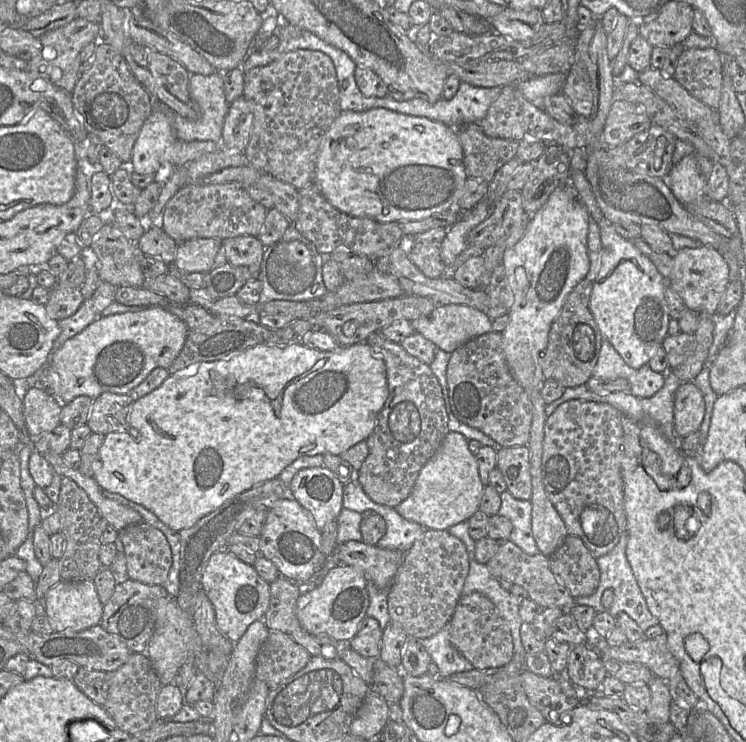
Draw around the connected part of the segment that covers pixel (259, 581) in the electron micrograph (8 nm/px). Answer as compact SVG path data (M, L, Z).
M227 550L212 554L202 575L201 589L213 605L218 629L233 643L242 637L251 623L263 620L269 606L269 583L258 575L252 565Z

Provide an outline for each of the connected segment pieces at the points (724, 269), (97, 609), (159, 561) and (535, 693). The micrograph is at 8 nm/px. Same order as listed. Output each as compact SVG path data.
M711 246L683 248L673 257L673 268L667 280L669 285L683 300L686 308L699 315L712 316L722 299L729 283L729 266L721 254Z
M60 580L47 591L44 600L54 632L82 631L101 623L104 605L92 580Z
M145 523L118 531L124 545L128 577L148 585L162 585L172 565L170 545L165 535Z
M524 670L521 674L521 683L529 701L542 713L546 721L559 726L561 725L560 716L584 701L582 693L566 678L565 673L557 674L561 675L557 678L546 678Z

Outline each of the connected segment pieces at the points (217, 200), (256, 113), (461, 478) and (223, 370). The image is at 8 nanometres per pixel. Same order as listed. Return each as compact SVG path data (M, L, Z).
M238 183L185 185L166 204L162 214L162 229L178 244L197 238L225 240L242 235L258 237L267 211Z
M298 49L282 54L266 66L244 72L243 97L253 112L250 139L244 154L263 173L302 189L315 180L316 161L323 137L340 115L339 88L332 60L320 51Z
M449 431L434 455L420 470L409 496L396 506L405 519L427 529L447 530L462 521L468 521L479 509L485 485L482 484L478 464L468 448L468 439Z
M366 343L339 346L332 351L310 349L304 344L255 345L241 353L222 360L196 362L169 375L152 392L133 401L123 425L114 425L105 435L93 463L92 478L102 490L118 493L140 504L154 513L169 528L180 531L195 525L202 517L211 513L227 500L259 483L278 477L278 475L297 458L317 454L340 455L360 441L365 441L372 433L377 417L389 395L386 366L383 359L376 355Z

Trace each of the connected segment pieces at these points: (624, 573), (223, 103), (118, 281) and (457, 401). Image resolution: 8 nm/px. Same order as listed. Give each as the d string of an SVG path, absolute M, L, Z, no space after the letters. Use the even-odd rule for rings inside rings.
M626 530L626 532L620 537L617 545L608 554L600 556L597 559L600 570L600 582L596 591L590 596L581 596L575 598L575 603L577 605L593 607L598 613L607 611L613 617L616 617L619 613L624 612L645 632L648 628L659 624L659 621L649 611L646 600L627 559L627 543L628 535ZM606 589L612 589L614 592L614 600L609 609L605 609L601 602L602 595Z
M215 71L210 75L191 74L189 90L200 108L200 118L190 121L171 112L176 138L185 142L221 143L223 123L229 107L225 98L222 72Z
M106 222L90 247L98 258L101 281L116 287L142 287L145 276L141 260L145 254L115 226Z
M490 331L451 352L446 381L452 412L460 422L492 438L497 448L528 445L533 404L510 373L502 347L502 333Z

